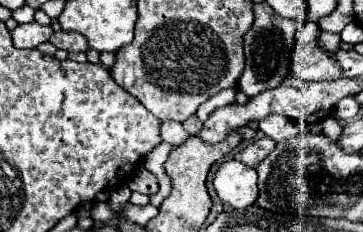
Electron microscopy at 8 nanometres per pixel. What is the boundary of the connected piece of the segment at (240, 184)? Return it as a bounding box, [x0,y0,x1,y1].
[213,159,257,209]

